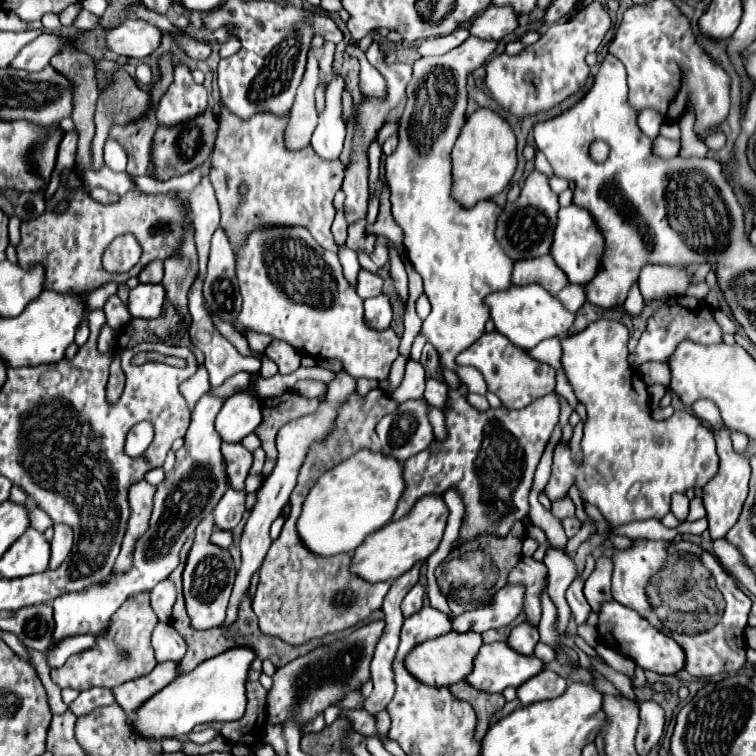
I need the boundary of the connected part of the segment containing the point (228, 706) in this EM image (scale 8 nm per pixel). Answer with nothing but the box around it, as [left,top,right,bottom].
[134,646,256,740]

